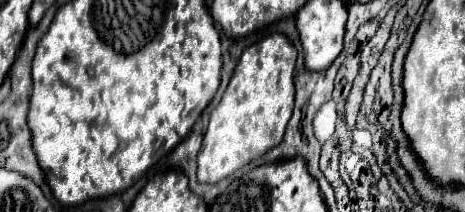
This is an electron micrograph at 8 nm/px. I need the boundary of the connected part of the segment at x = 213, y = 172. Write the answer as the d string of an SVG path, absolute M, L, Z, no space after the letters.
M279 33L269 35L245 49L221 103L211 113L197 155L199 183L219 183L221 179L229 177L237 169L249 165L253 159L259 159L281 143L293 111L295 59L297 53L291 41Z

